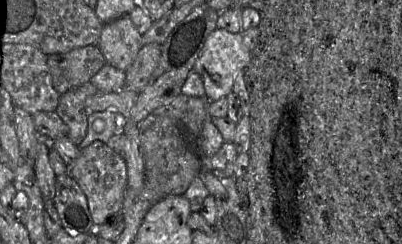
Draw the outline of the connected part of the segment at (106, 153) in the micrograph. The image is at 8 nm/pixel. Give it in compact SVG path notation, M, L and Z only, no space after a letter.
M94 142L80 151L78 158L69 166L69 175L86 196L96 228L105 225L110 218L120 215L128 188L127 164L121 154L105 143Z

